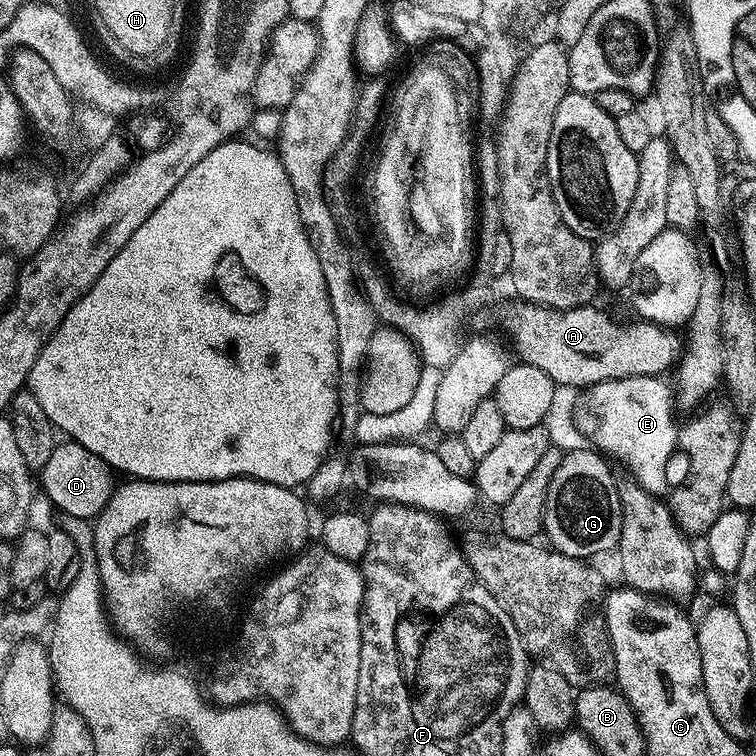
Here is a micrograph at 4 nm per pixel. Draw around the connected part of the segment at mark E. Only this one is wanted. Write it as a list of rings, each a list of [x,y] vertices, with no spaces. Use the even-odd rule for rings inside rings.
[[[639,376],[638,378],[618,378],[592,384],[579,393],[576,400],[576,428],[588,440],[594,440],[603,451],[611,450],[619,454],[630,468],[633,479],[650,494],[663,497],[669,491],[668,463],[678,452],[678,419],[672,409],[672,392],[667,379],[659,376]]]

